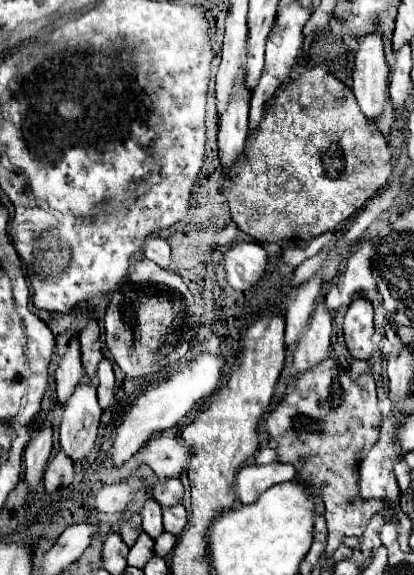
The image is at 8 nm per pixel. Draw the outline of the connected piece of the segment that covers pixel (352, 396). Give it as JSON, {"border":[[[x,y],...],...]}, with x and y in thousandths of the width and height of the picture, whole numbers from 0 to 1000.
{"border":[[[787,623],[763,640],[729,647],[710,661],[710,675],[681,689],[667,713],[638,730],[647,762],[667,769],[671,803],[705,807],[744,856],[783,870],[792,911],[787,963],[797,967],[831,932],[874,932],[884,908],[932,883],[932,873],[874,873],[865,866],[865,824],[855,821],[855,807],[913,765],[923,723],[908,703],[908,668],[894,647],[850,657],[807,623]]]}

